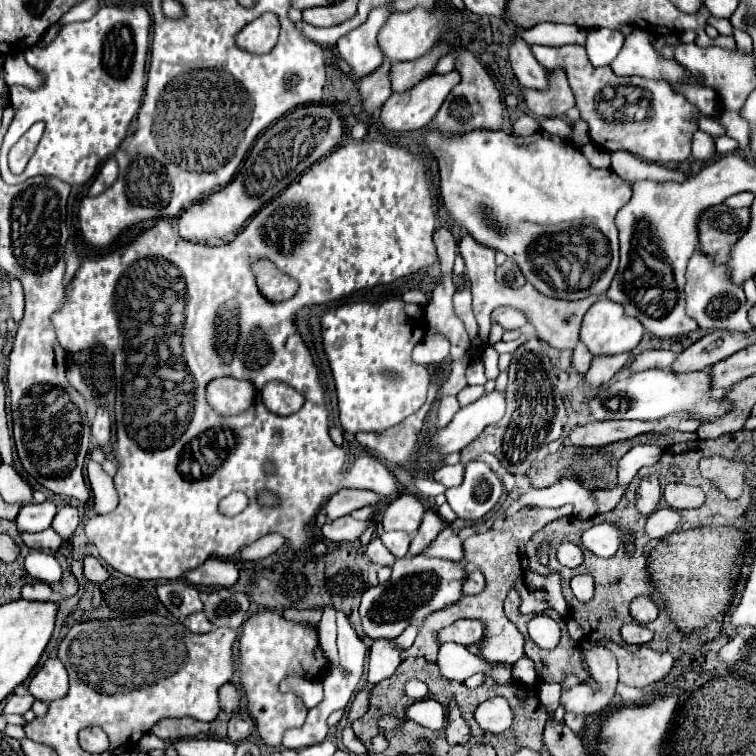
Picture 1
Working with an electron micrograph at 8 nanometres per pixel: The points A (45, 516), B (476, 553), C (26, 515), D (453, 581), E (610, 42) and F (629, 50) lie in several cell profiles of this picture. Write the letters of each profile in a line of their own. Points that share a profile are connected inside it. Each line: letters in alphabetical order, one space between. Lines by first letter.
A C
B
D
E
F

